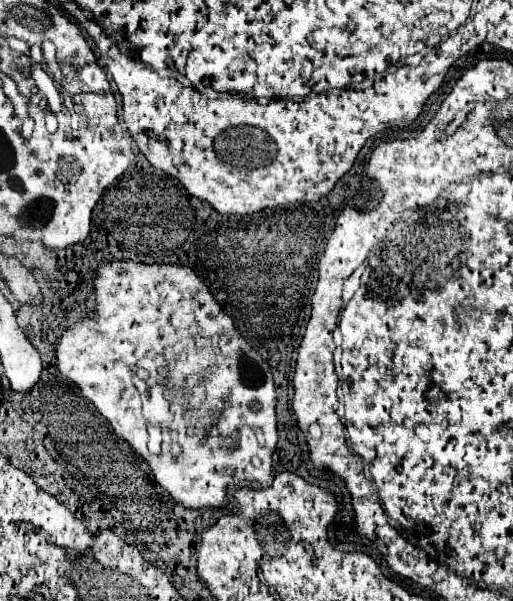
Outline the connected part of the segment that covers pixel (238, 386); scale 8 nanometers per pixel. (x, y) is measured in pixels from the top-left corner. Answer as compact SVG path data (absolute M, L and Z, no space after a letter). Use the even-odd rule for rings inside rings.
M106 262L96 272L94 288L96 316L90 322L74 324L58 340L56 356L62 376L80 386L82 394L112 424L116 436L124 438L150 464L156 482L186 508L224 506L226 486L240 480L258 480L264 484L270 478L272 454L278 442L272 372L264 358L234 330L234 322L222 312L208 286L184 266ZM144 358L164 360L164 366L158 368L162 380L156 386L154 374L140 366ZM152 390L160 390L168 404L168 416L158 422L160 426L150 426L146 416L144 398L150 398Z

